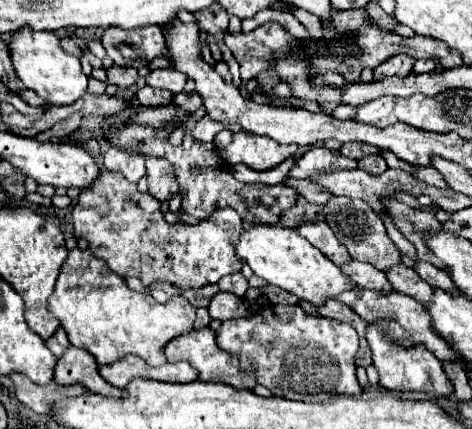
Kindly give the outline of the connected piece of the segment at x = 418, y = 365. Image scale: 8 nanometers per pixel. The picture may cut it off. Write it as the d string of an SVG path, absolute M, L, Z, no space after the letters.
M388 321L388 325L380 325L380 323L370 323L368 325L368 343L372 349L372 365L378 369L380 375L380 385L388 391L424 391L424 393L432 393L434 397L450 397L454 393L452 381L446 377L442 363L428 353L428 349L424 347L400 347L398 343L388 341L390 337L404 337L404 331L400 329L400 325L396 325L394 321Z

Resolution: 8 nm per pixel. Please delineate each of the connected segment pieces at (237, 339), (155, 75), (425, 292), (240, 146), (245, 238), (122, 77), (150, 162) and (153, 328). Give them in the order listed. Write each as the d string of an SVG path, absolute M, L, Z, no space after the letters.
M266 305L250 319L224 321L216 331L216 341L224 351L238 355L244 367L256 363L256 381L282 399L324 403L336 395L354 397L362 391L354 373L356 329L334 319L306 315L298 305Z
M168 67L168 69L154 69L150 71L150 75L146 77L146 83L150 87L160 87L160 89L168 89L174 95L180 93L186 85L186 75Z
M398 265L396 269L390 269L386 275L396 291L414 297L422 305L428 305L432 301L434 295L432 287L426 281L422 281L414 269L408 269L406 265Z
M240 131L234 133L232 143L224 151L220 151L220 155L230 165L246 163L256 171L266 171L280 165L284 159L294 157L296 149L298 149L296 145L282 145L272 141L270 137L260 137L254 133Z
M244 225L244 233L236 245L236 253L242 261L246 261L254 275L266 279L270 285L276 285L302 301L312 303L314 307L322 307L326 299L338 297L342 291L358 287L344 275L328 257L324 257L316 247L312 247L296 229L280 227L280 225Z
M108 67L106 69L106 85L116 85L116 87L130 87L136 83L138 79L138 69L132 69L132 67Z
M146 157L146 177L148 177L148 193L158 201L170 201L172 195L178 193L176 181L168 177L168 161L160 161L158 157Z
M72 249L62 263L48 307L64 327L70 345L90 351L100 365L112 365L126 355L138 355L152 367L164 365L164 345L192 331L196 319L196 307L182 295L158 303L150 295L128 289L126 281L112 273L104 261L80 249Z

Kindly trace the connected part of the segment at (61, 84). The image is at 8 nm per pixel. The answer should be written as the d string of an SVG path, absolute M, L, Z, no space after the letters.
M30 27L16 29L8 49L14 71L20 77L20 81L28 89L36 91L50 105L72 105L78 97L86 93L88 77L82 73L80 61L62 49L60 39L52 31L34 31Z

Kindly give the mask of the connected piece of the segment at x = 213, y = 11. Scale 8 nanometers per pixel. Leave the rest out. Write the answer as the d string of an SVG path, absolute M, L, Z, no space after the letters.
M210 5L202 11L194 13L196 23L202 31L206 31L208 35L214 37L214 41L222 41L224 39L224 9L220 9L220 5Z

